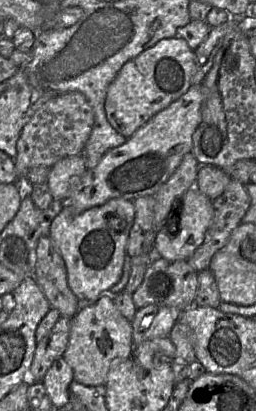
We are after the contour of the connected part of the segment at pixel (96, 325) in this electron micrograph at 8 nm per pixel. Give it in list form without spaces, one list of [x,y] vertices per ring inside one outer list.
[[[102,294],[93,303],[82,303],[72,318],[64,359],[73,370],[74,380],[85,386],[104,386],[111,369],[127,360],[133,352],[133,329],[114,304],[118,294]]]

